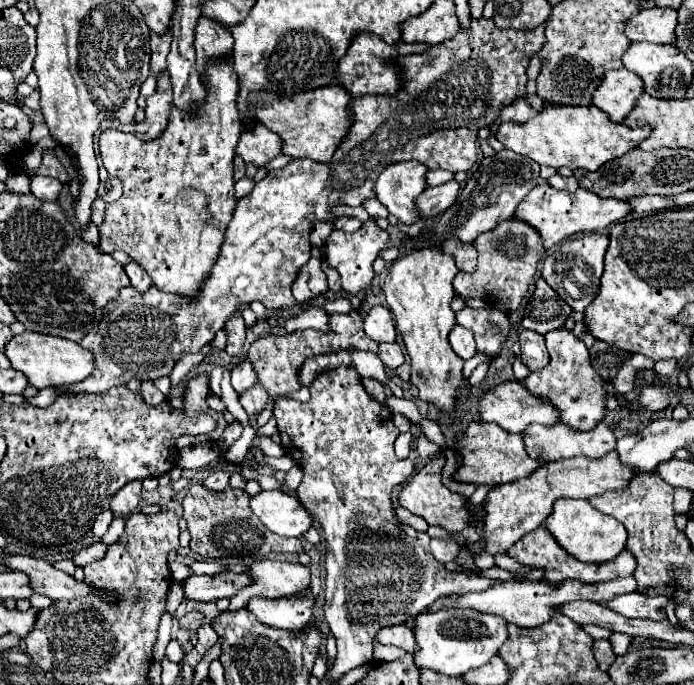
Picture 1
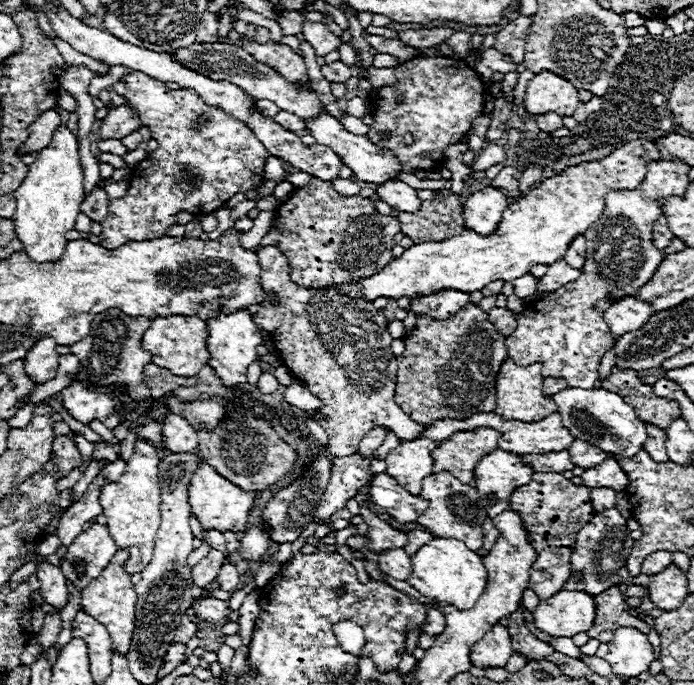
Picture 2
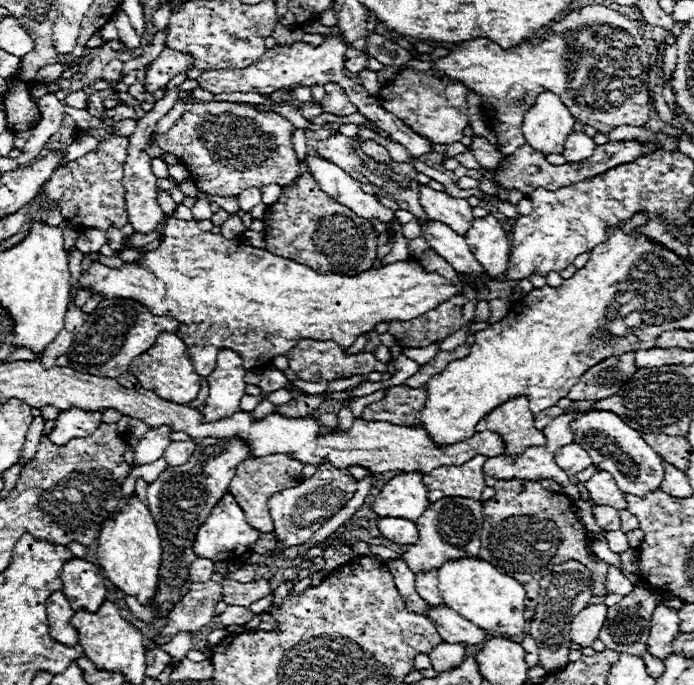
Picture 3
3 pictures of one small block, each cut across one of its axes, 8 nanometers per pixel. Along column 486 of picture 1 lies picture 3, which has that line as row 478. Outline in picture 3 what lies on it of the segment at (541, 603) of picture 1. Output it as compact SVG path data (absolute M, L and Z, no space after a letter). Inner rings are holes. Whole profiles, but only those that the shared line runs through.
M604 470L596 472L590 480L584 482L584 486L596 504L610 504L612 508L618 508L618 510L626 508L624 492L616 486L610 472L604 472Z

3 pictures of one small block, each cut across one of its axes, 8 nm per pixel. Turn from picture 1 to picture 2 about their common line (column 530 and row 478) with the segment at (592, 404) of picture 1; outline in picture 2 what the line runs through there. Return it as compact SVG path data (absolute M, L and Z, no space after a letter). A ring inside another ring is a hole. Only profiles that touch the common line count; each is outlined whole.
M386 472L376 474L368 486L368 500L378 506L378 510L388 512L400 522L416 522L418 516L428 508L428 500L406 492L392 476Z

